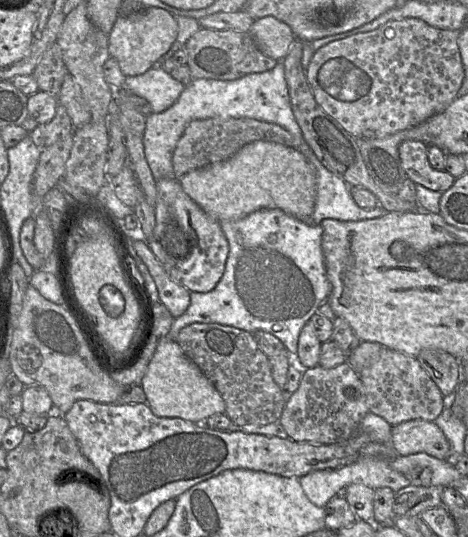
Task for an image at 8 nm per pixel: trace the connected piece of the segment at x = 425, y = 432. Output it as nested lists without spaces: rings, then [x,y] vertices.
[[[422,419],[394,425],[391,444],[401,456],[423,452],[442,460],[447,460],[451,448],[445,434],[434,421]]]

